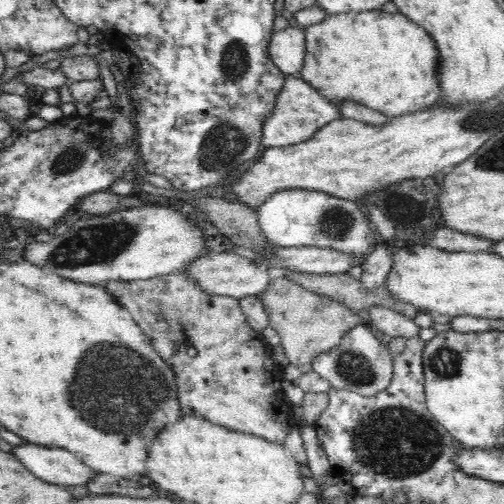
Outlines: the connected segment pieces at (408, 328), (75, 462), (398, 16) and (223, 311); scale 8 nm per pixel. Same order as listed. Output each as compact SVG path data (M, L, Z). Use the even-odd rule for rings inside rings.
M373 306L365 312L368 316L368 326L381 330L388 336L409 339L419 337L422 332L422 326L418 326L414 319L392 310Z
M26 444L14 450L16 456L42 480L58 486L84 486L96 480L98 472L74 453L64 449L48 450Z
M382 10L366 11L361 13L340 13L330 15L324 22L305 27L306 29L306 56L302 70L298 72L298 76L312 86L312 88L318 91L323 97L326 97L330 102L340 104L344 100L350 100L350 102L358 102L366 108L372 108L372 110L378 110L382 114L388 114L388 118L403 117L408 114L418 114L418 112L426 112L432 108L432 104L438 100L438 51L436 51L436 45L430 35L426 34L426 30L422 29L420 25L412 22L406 18L401 12L390 14L383 12Z
M189 272L174 273L164 275L161 277L149 278L147 281L138 280L106 280L103 283L105 289L112 294L118 304L121 304L124 309L133 317L136 324L142 328L142 332L150 338L152 347L158 352L162 360L168 364L168 367L174 371L175 381L177 386L178 404L181 406L181 412L184 414L192 414L207 418L212 422L217 422L222 426L229 426L234 430L242 432L251 432L262 438L267 438L270 442L277 442L282 444L285 442L290 428L298 426L296 419L292 416L291 407L285 401L284 389L282 389L282 382L284 382L283 374L284 368L272 359L272 347L262 342L262 331L256 331L248 323L248 318L244 316L242 308L240 308L240 299L228 296L227 294L216 294L215 292L208 292Z

